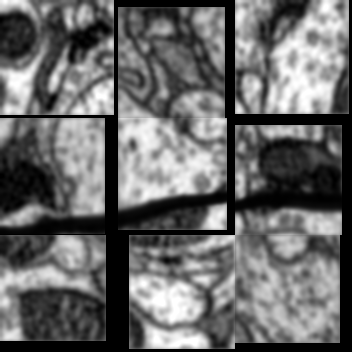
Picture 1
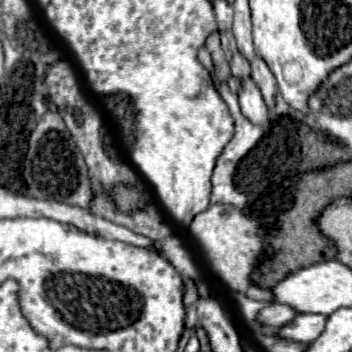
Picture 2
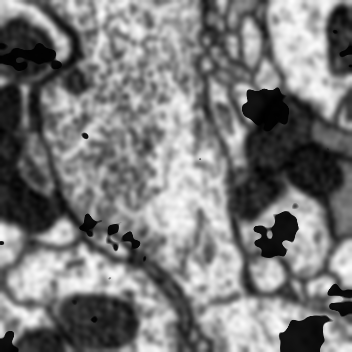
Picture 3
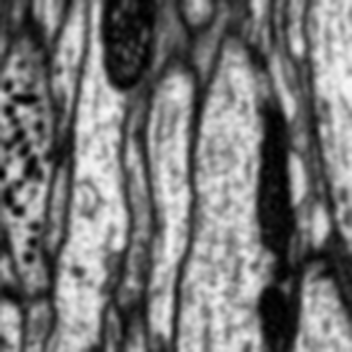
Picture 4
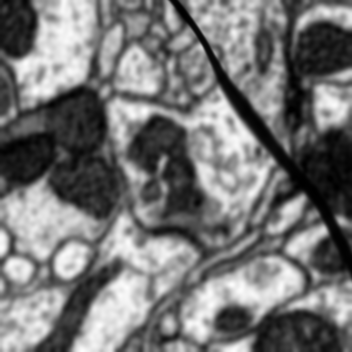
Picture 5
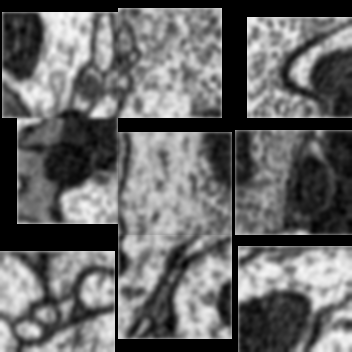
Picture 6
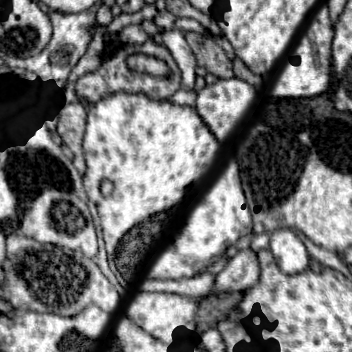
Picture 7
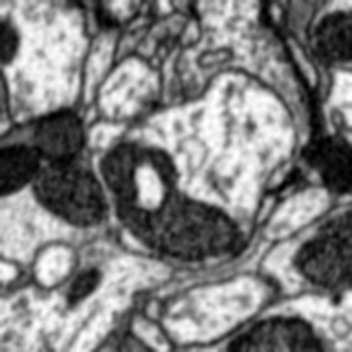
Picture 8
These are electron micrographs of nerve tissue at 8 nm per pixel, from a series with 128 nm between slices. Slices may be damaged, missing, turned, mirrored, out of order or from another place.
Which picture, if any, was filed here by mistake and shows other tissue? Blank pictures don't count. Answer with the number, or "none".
4

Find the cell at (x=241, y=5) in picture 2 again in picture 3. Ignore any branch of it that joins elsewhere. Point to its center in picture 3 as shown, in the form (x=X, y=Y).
(x=252, y=35)

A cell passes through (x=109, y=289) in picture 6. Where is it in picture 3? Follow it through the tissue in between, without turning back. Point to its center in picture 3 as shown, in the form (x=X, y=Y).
(x=267, y=275)

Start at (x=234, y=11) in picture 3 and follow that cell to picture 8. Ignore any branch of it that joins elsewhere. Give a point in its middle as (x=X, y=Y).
(x=127, y=43)

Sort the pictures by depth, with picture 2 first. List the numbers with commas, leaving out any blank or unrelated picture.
2, 6, 3, 5, 8, 1, 7

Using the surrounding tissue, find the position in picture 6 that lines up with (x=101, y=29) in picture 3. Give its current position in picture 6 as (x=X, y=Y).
(x=267, y=49)

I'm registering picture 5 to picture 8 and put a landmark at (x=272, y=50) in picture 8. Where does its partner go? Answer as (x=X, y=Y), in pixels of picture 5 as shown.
(x=261, y=56)

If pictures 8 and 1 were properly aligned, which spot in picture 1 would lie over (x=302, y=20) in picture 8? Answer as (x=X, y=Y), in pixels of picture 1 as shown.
(x=51, y=21)

